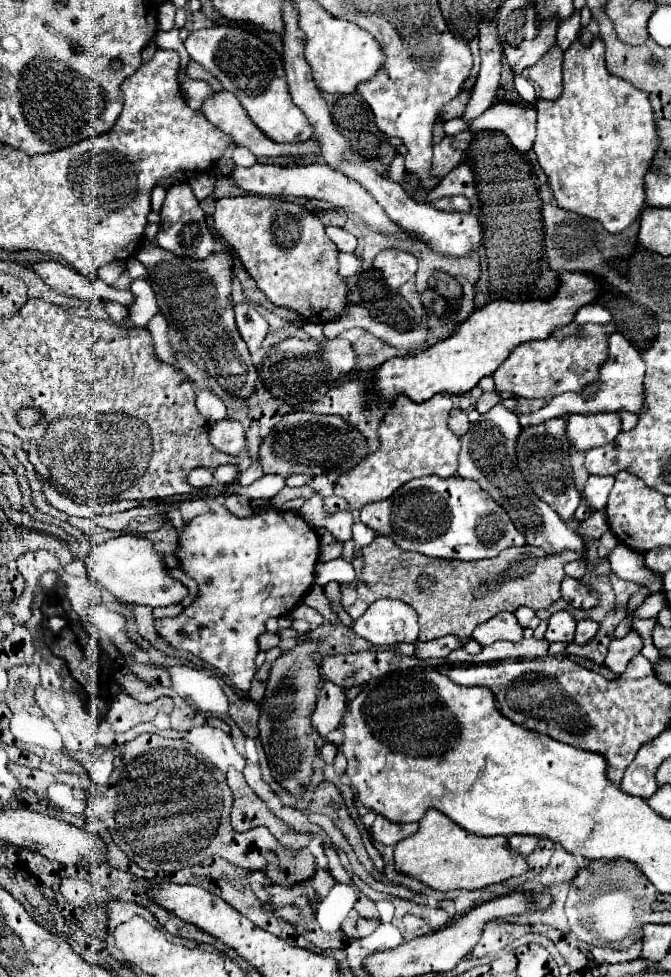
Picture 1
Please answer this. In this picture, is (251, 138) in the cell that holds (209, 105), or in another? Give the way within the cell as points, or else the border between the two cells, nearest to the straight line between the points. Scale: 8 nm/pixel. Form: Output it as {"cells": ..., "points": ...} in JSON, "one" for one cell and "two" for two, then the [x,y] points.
{"cells":"one","points":[[231,120]]}

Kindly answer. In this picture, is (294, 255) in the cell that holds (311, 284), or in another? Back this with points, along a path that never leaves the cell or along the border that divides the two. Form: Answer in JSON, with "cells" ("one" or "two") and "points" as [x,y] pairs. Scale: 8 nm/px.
{"cells":"one","points":[[311,268]]}

